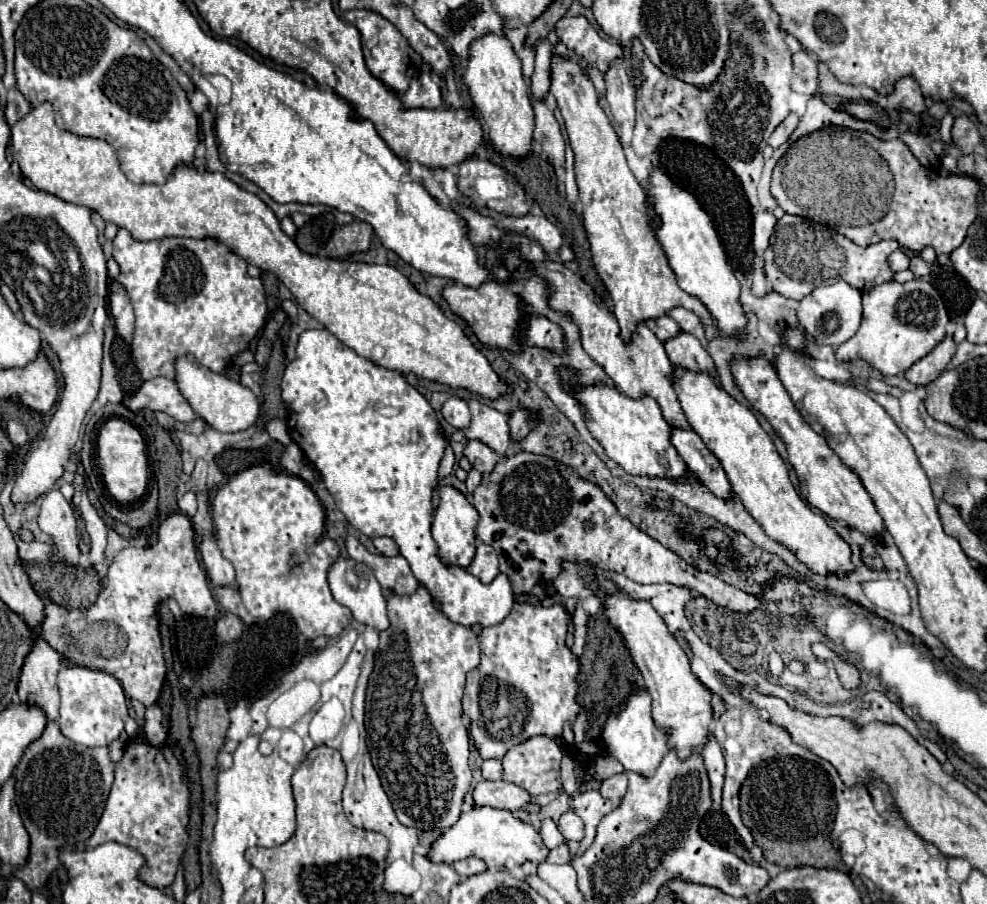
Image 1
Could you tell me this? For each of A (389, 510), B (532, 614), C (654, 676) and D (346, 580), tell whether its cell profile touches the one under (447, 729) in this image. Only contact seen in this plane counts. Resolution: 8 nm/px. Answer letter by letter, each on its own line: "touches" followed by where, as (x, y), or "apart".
A: touches (441, 611)
B: touches (467, 674)
C: apart
D: touches (387, 617)

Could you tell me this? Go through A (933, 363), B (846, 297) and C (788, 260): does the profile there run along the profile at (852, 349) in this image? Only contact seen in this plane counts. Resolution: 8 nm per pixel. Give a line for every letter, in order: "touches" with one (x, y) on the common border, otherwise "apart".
A: touches (924, 355)
B: touches (860, 323)
C: touches (877, 285)

